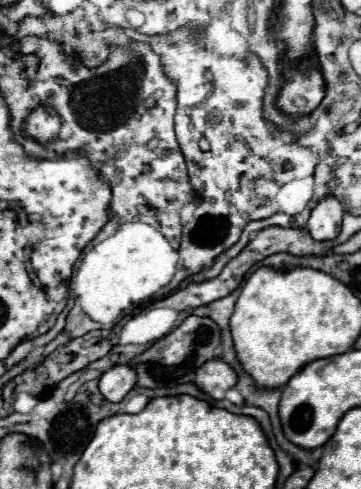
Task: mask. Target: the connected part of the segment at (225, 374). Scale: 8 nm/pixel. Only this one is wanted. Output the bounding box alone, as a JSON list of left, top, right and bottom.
[194,359,236,401]

